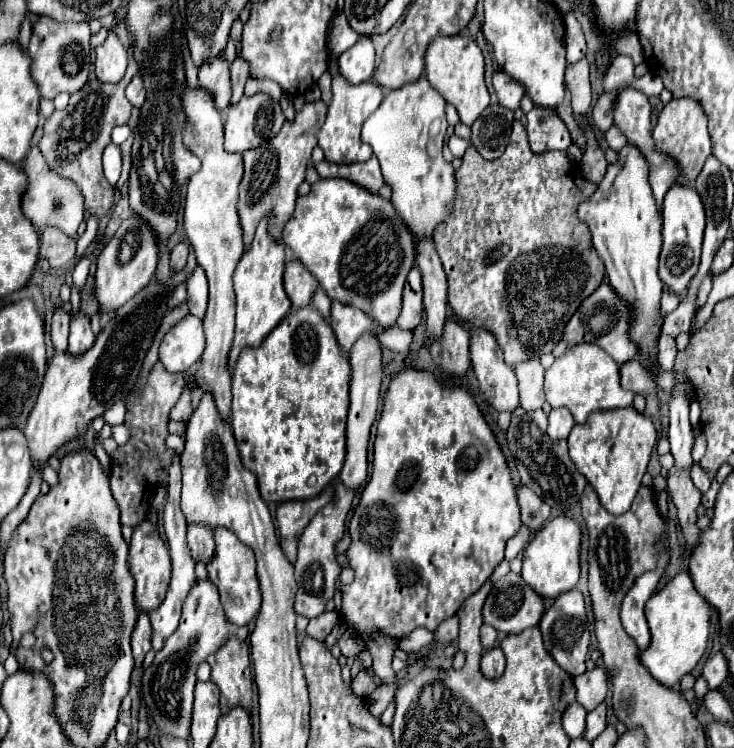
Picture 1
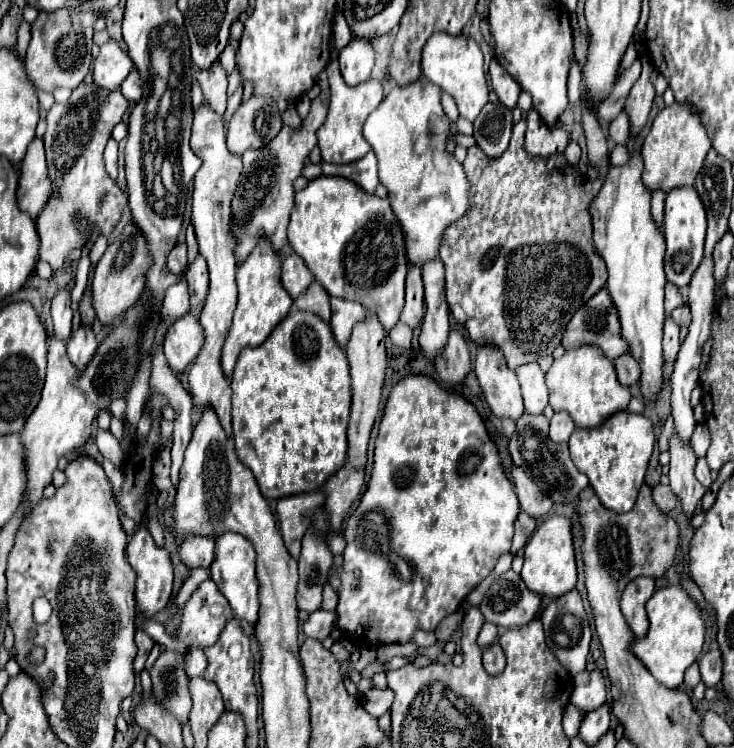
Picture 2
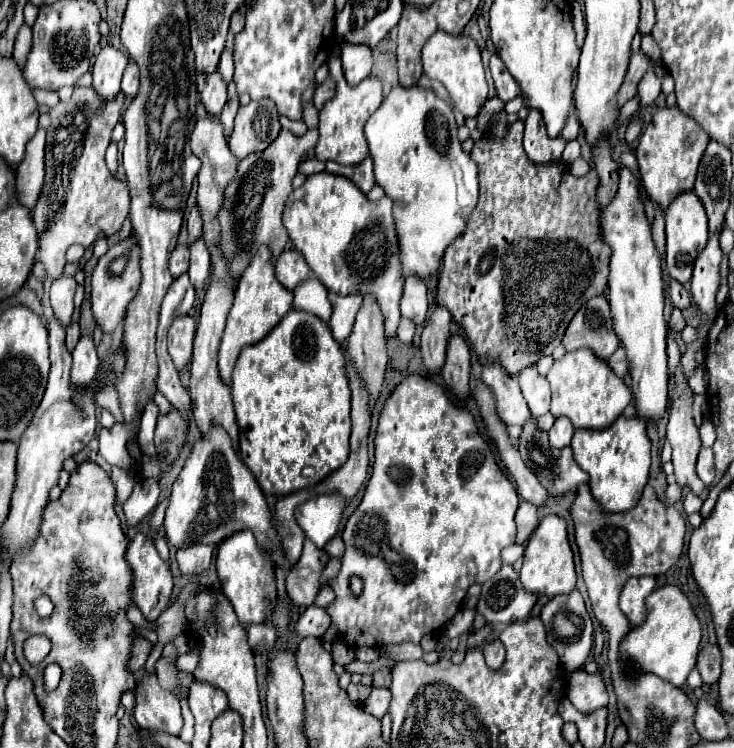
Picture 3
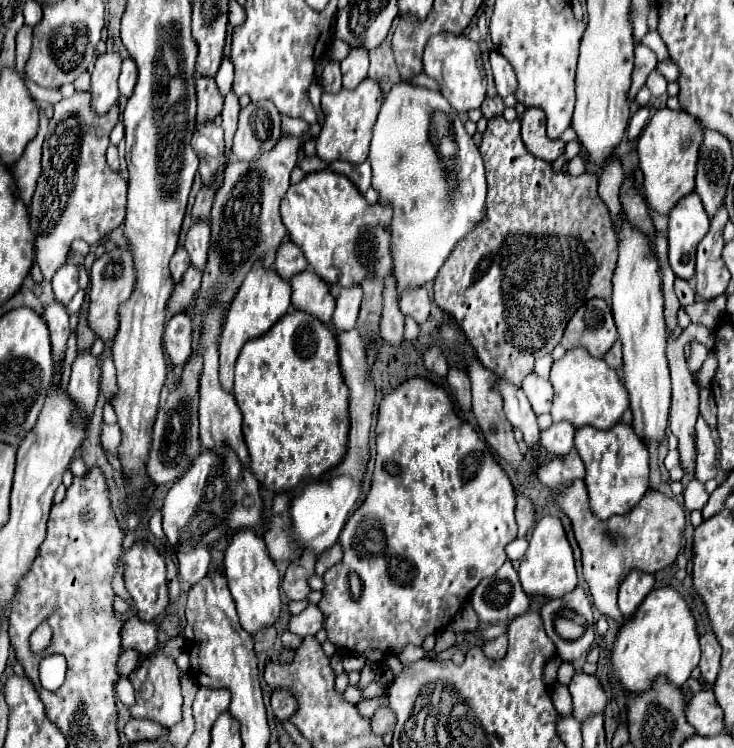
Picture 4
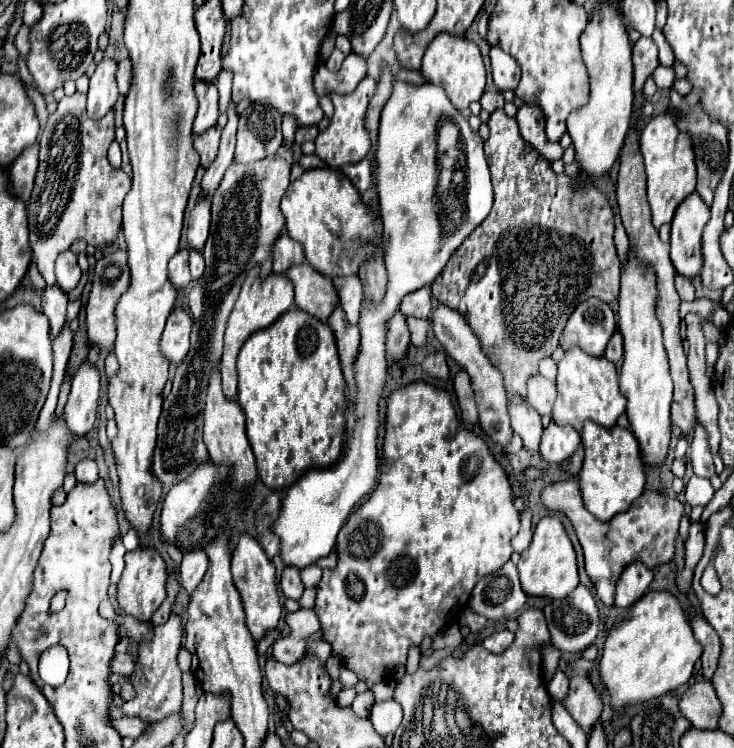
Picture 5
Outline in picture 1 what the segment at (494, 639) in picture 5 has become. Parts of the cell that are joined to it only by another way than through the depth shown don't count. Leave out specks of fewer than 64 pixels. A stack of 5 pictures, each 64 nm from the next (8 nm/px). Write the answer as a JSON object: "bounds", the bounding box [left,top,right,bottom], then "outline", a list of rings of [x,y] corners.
{"bounds":[480,648,506,680],"outline":[[[500,648],[488,650],[480,660],[480,670],[490,680],[500,678],[502,672],[504,672],[504,666],[506,666],[506,660],[504,660],[504,652]]]}

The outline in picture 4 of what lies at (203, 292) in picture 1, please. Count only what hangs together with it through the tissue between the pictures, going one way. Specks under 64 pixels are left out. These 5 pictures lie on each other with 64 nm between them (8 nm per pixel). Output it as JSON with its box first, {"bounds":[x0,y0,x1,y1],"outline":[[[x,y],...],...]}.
{"bounds":[184,222,210,272],"outline":[[[208,222],[192,224],[192,228],[188,230],[184,248],[190,254],[192,266],[198,272],[204,272],[206,262],[208,262],[208,250],[210,250],[210,226],[208,226]]]}

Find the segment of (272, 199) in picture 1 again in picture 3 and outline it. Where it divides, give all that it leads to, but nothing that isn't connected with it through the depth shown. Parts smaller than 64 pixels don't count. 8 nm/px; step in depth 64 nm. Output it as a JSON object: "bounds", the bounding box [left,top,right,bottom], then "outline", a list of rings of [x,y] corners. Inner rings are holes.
{"bounds":[220,76,334,280],"outline":[[[328,76],[328,80],[320,86],[316,86],[316,94],[314,94],[314,108],[320,112],[324,108],[324,102],[328,102],[334,96],[334,80]],[[282,128],[278,138],[262,152],[252,152],[238,164],[238,172],[230,188],[226,190],[224,208],[220,210],[220,228],[224,236],[224,254],[236,280],[248,266],[248,260],[256,254],[256,248],[266,244],[272,250],[274,260],[280,256],[288,242],[288,234],[282,222],[282,210],[292,194],[292,178],[304,154],[318,142],[318,130],[308,130],[304,136],[296,136]]]}

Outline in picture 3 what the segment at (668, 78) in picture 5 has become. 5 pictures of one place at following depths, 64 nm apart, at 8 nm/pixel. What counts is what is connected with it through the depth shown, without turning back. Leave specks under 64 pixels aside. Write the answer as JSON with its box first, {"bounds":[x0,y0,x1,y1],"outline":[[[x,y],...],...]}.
{"bounds":[636,66,660,112],"outline":[[[650,66],[650,70],[640,80],[638,92],[636,92],[636,96],[640,100],[640,112],[646,110],[656,100],[658,94],[660,94],[660,78],[654,74],[654,66]]]}

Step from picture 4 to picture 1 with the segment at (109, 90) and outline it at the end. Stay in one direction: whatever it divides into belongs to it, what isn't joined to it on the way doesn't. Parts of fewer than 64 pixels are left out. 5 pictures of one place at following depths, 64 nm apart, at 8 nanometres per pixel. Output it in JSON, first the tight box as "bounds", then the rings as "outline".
{"bounds":[94,30,126,82],"outline":[[[110,30],[108,38],[96,48],[96,60],[94,60],[94,70],[96,70],[96,78],[100,82],[120,82],[124,78],[126,72],[126,48],[122,46],[122,42],[118,40],[116,32]]]}

